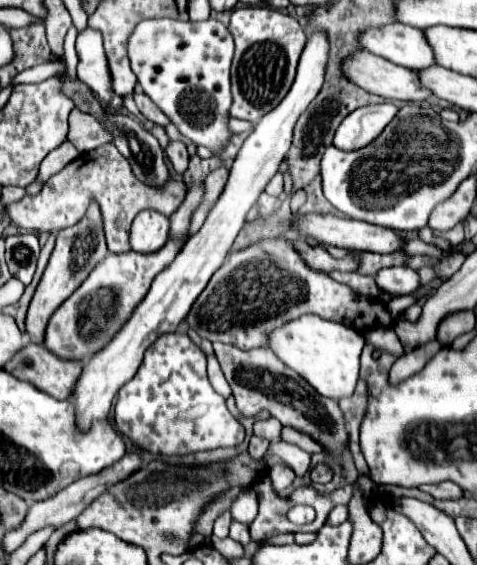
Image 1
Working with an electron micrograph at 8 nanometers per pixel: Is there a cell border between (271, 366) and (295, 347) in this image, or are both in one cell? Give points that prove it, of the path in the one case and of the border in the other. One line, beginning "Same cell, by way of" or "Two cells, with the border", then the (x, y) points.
Two cells, with the border (269, 348), (281, 361), (285, 362), (285, 365), (288, 365), (301, 375), (319, 395), (338, 402)

